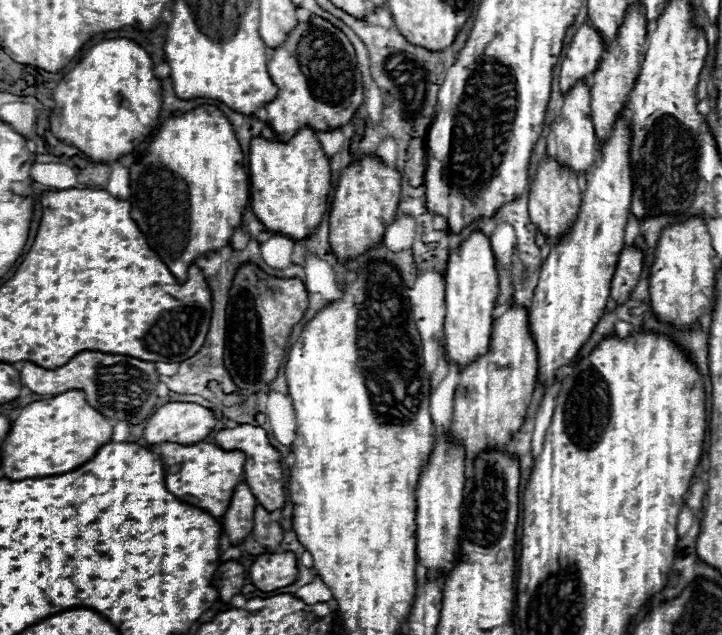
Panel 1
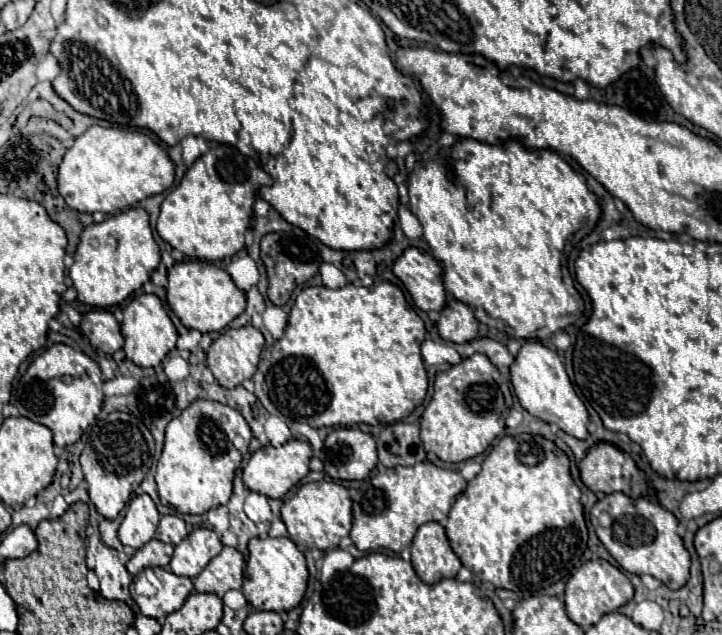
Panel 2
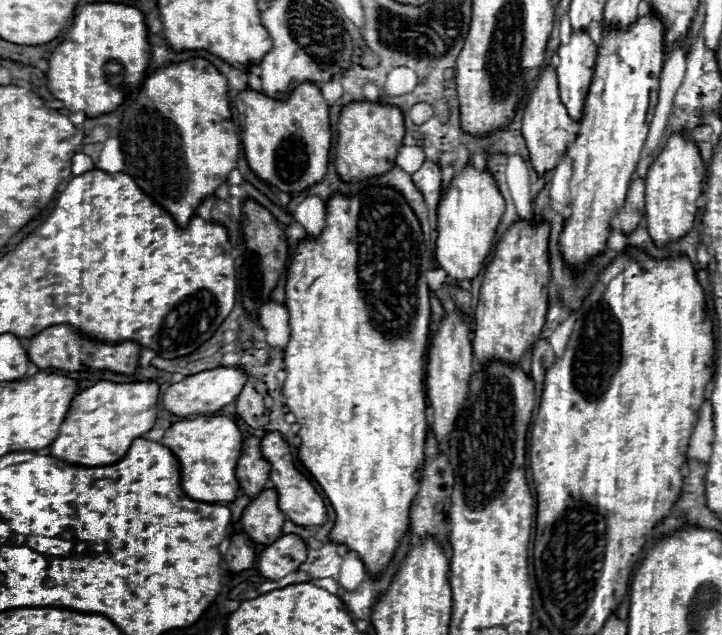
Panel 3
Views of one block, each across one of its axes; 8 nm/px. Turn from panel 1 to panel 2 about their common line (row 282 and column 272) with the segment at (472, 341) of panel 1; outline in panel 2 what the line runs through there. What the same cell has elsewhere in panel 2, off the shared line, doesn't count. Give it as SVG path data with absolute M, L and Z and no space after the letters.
M288 440L286 444L274 448L274 446L264 446L256 450L248 464L242 468L242 482L248 490L264 494L268 498L282 498L292 486L296 486L308 472L308 464L312 458L312 448L308 442L302 440Z

